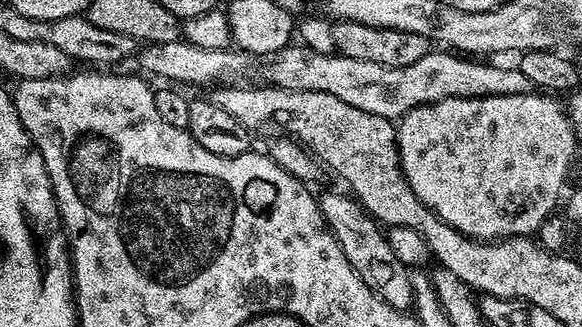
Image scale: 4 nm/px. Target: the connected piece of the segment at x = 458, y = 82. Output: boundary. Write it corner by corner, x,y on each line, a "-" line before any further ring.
291,45
279,51
269,60
269,82
276,87
289,91
315,91
316,93
332,93
332,97
340,97
340,101
364,109
364,113
376,113
376,117
384,117
397,121
420,105
428,105
445,99
463,99
464,97
488,97
489,95
529,95
532,88
528,77
518,71
517,66
497,67
494,61
475,61
446,49
431,49
427,55
420,57
413,65
403,67
385,67
376,65
376,61
356,61
356,57
344,57
337,53
325,55
316,53
305,45

